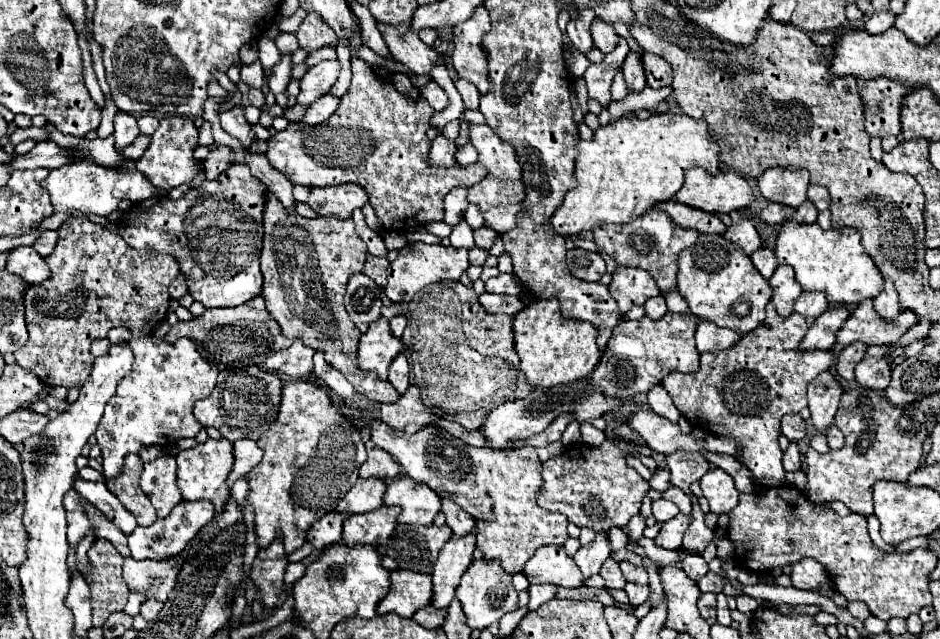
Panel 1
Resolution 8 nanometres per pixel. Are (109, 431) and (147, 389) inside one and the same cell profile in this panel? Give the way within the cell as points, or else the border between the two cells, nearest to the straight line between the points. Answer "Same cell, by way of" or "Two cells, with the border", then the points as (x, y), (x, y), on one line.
Same cell, by way of (131, 426)

